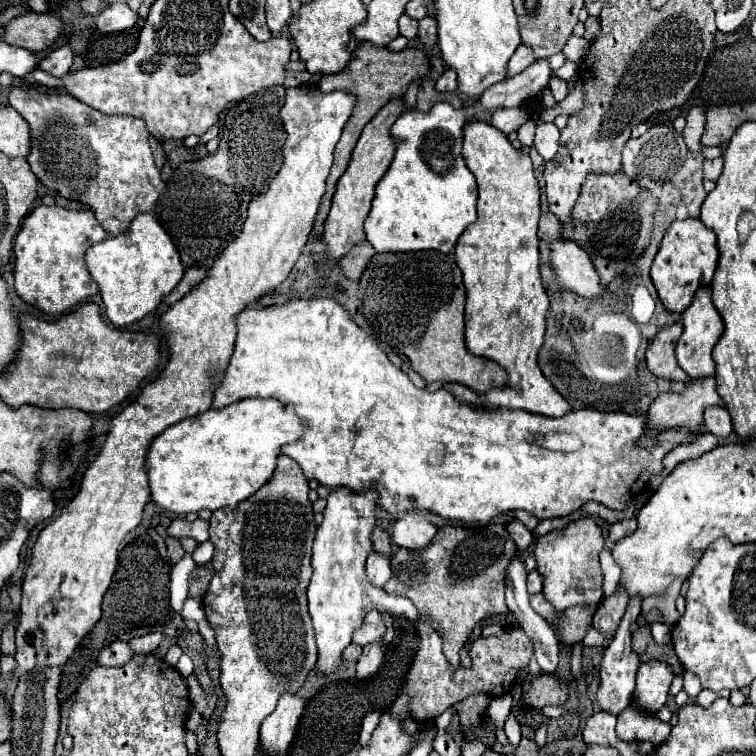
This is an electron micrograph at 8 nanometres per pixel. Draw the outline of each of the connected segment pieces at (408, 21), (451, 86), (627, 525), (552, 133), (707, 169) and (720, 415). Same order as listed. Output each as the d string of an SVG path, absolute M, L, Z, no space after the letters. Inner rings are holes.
M401 15L399 17L399 33L407 39L415 39L417 37L417 21L407 15Z
M447 69L435 83L437 91L457 91L457 75L453 69Z
M625 519L619 523L613 523L609 527L609 543L617 543L619 539L631 535L637 529L637 519Z
M539 123L535 133L535 149L545 161L551 161L557 153L557 141L559 141L559 129L555 123Z
M717 157L717 159L713 159L713 161L705 161L705 165L703 165L703 175L705 175L705 179L715 181L715 179L719 177L721 169L723 169L723 159Z
M723 407L705 409L705 431L713 433L719 441L725 441L729 437L729 433L733 431L729 413Z

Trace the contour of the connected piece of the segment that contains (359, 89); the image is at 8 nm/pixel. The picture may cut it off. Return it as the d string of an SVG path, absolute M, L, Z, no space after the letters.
M361 43L353 53L351 53L351 59L349 63L345 65L343 71L339 73L329 73L329 75L323 75L321 77L321 89L327 93L327 91L355 91L357 93L357 105L353 109L353 115L351 119L347 121L345 129L343 129L343 135L341 135L341 141L335 149L335 161L333 161L333 169L329 173L329 179L327 179L327 191L323 195L323 201L321 201L321 207L319 207L319 217L315 219L315 233L321 235L323 231L323 223L327 219L327 213L329 213L329 207L331 207L331 197L335 193L335 185L339 181L339 177L343 175L343 171L347 169L349 165L349 157L361 137L361 131L363 127L377 115L377 111L389 103L391 99L395 97L403 97L409 89L411 83L427 77L431 73L431 59L421 51L421 49L415 49L415 47L407 47L399 53L393 53L389 51L387 47L377 47L377 45L369 45L369 43Z

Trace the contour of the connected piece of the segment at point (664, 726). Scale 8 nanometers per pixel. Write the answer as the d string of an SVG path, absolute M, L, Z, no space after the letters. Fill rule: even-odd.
M629 705L617 715L617 737L631 741L649 741L655 747L665 743L671 733L669 723L657 719L655 713L647 713L639 707Z

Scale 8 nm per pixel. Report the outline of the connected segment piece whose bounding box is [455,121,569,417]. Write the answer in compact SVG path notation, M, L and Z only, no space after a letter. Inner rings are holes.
M471 121L463 127L463 159L477 179L477 221L471 223L455 245L455 263L463 273L467 289L465 303L465 343L467 351L501 365L507 373L507 385L485 393L485 405L491 409L523 409L545 417L563 417L569 411L567 401L555 391L539 369L537 353L543 345L545 311L549 307L547 293L539 277L539 249L537 249L537 223L539 223L539 185L533 175L531 157L513 149L507 135L483 121Z

